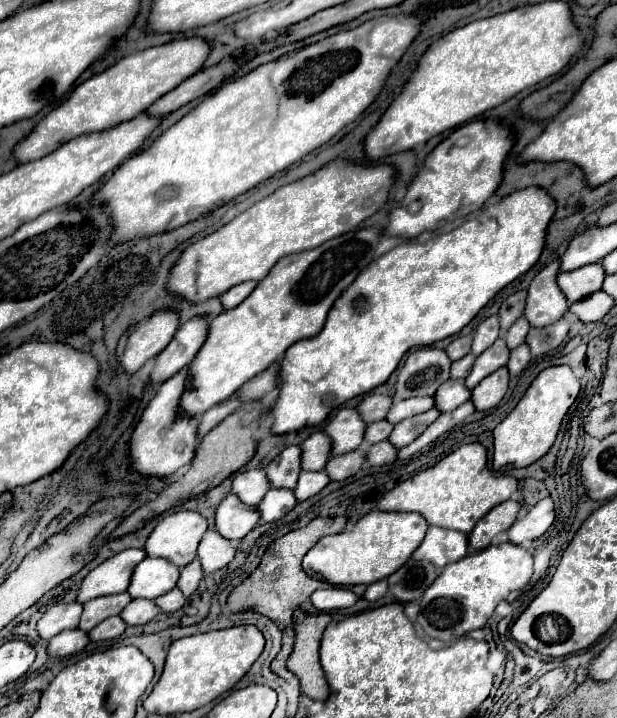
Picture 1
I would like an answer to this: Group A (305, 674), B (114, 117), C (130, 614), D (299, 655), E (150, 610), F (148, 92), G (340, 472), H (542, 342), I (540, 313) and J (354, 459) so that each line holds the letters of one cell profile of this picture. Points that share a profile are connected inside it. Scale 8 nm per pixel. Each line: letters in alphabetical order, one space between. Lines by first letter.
A D
B F
C E
G J
H
I

